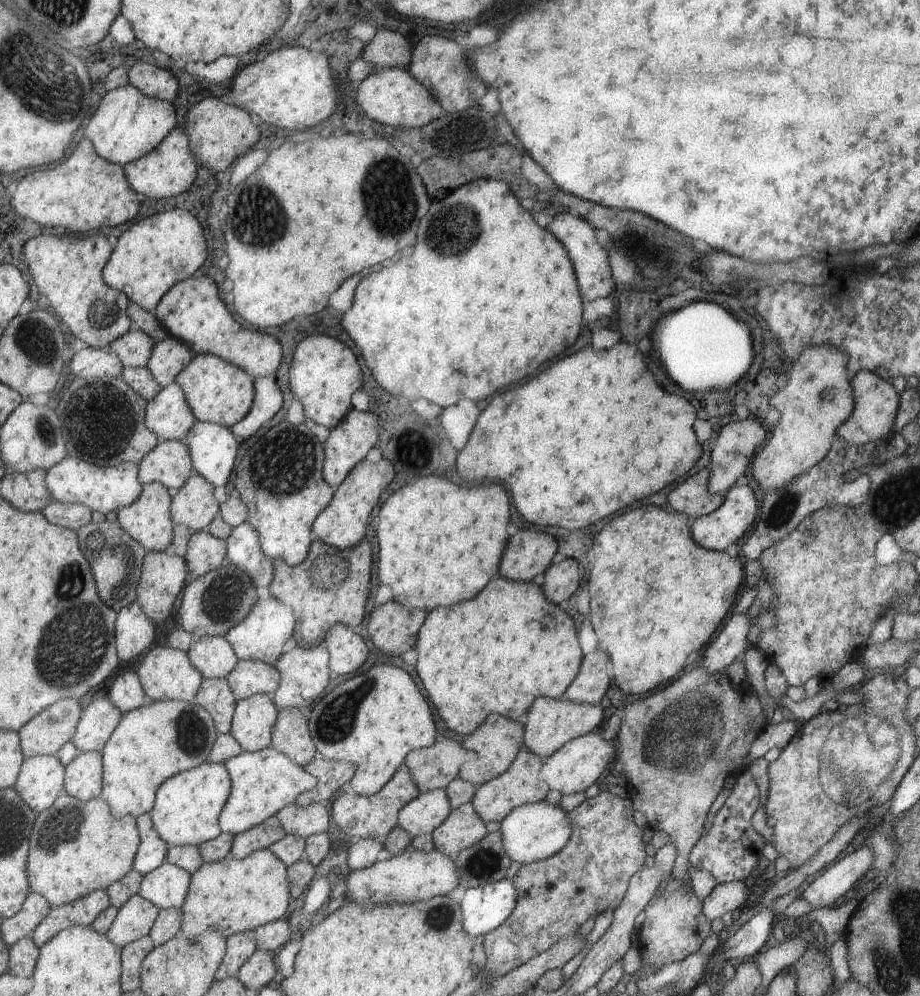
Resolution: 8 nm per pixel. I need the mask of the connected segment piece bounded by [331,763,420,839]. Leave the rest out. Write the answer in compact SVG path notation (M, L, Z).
M401 763L399 770L393 773L393 776L371 796L359 796L358 794L342 794L331 804L331 818L333 822L341 829L341 832L347 834L352 839L382 839L389 831L397 826L398 810L410 800L413 800L418 794L419 789L414 785L412 776Z

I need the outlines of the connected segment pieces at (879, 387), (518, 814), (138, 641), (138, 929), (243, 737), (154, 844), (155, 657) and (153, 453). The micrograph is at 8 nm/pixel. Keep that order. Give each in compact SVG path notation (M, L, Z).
M859 369L850 375L850 389L853 395L853 410L835 431L836 437L848 445L863 445L875 442L891 432L895 413L898 409L899 395L890 381L881 378L875 371Z
M545 801L536 803L527 803L519 805L513 808L509 814L505 815L505 818L500 822L501 842L504 848L505 854L513 862L517 864L531 864L535 861L546 859L548 856L555 854L561 847L567 842L570 835L569 821L566 817L566 812L560 808L559 805L550 805Z
M136 600L116 612L114 639L121 662L129 662L153 642L153 624Z
M134 894L117 911L105 936L117 950L127 943L136 941L150 931L159 909L152 902Z
M257 693L236 701L229 733L243 751L253 752L269 747L277 713L271 694Z
M149 813L134 819L140 841L132 862L132 870L144 875L165 862L168 844L157 836Z
M166 646L151 648L135 670L143 692L149 701L177 699L189 702L204 679L189 662L187 653Z
M160 441L138 462L138 481L145 483L158 482L166 488L179 488L192 473L192 462L181 441Z

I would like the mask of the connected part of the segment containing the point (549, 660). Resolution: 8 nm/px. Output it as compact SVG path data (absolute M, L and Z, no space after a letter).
M497 575L489 579L487 586L483 586L483 590L475 598L471 598L467 602L461 602L461 604L455 604L455 606L437 607L428 611L425 620L417 631L414 648L418 654L414 667L421 684L423 684L423 688L427 691L431 704L435 706L441 720L444 721L449 730L464 736L470 735L491 712L497 712L502 717L516 721L521 714L528 712L531 703L537 697L561 699L563 691L569 686L573 678L577 676L581 657L583 656L578 645L573 620L569 618L564 610L557 605L551 604L544 597L539 585L527 581L510 581Z

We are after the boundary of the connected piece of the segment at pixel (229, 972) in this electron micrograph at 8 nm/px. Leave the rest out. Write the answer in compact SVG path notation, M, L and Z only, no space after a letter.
M254 930L232 934L226 938L226 951L220 965L214 972L214 980L233 976L256 948Z

